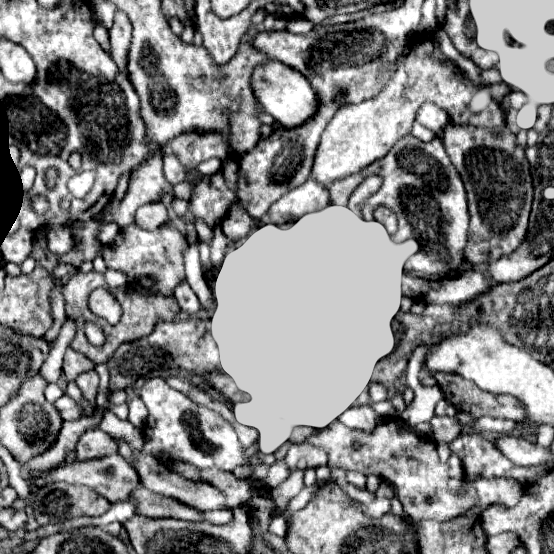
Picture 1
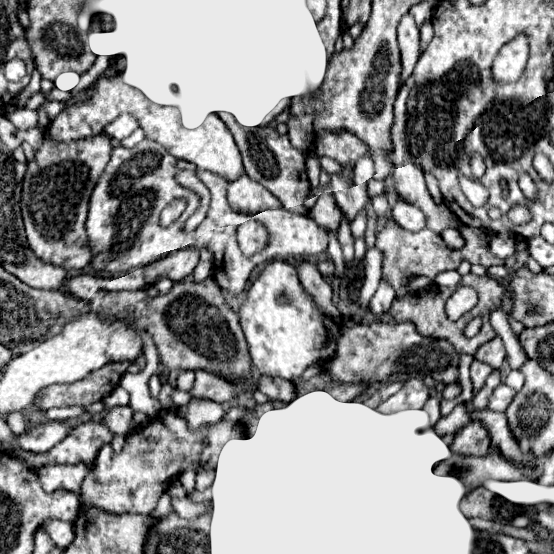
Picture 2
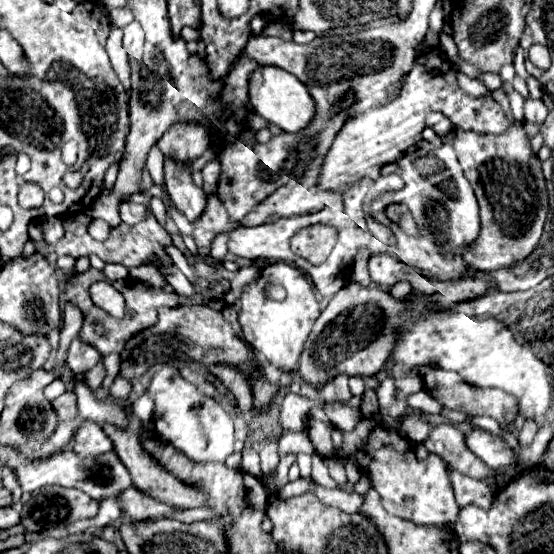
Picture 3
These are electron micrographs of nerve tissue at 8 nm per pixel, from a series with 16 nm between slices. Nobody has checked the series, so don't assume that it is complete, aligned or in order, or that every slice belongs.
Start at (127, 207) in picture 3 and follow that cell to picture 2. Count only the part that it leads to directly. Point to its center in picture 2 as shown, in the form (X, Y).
(411, 219)

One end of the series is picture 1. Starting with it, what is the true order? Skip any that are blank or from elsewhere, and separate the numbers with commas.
1, 2, 3

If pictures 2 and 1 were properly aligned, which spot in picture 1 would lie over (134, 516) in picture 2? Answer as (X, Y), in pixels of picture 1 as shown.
(425, 522)

